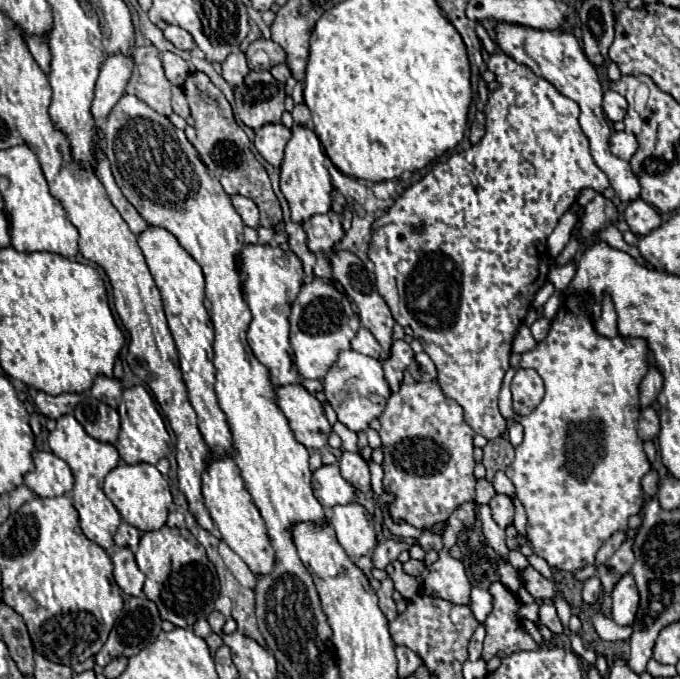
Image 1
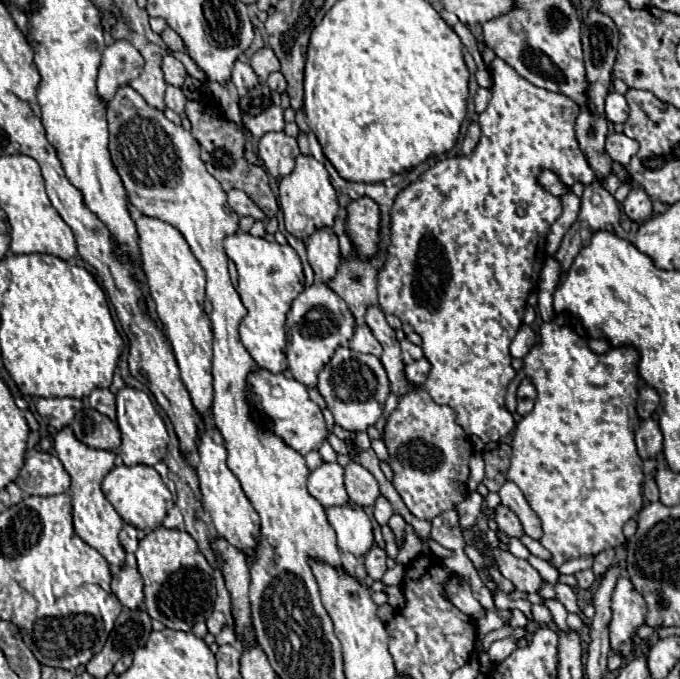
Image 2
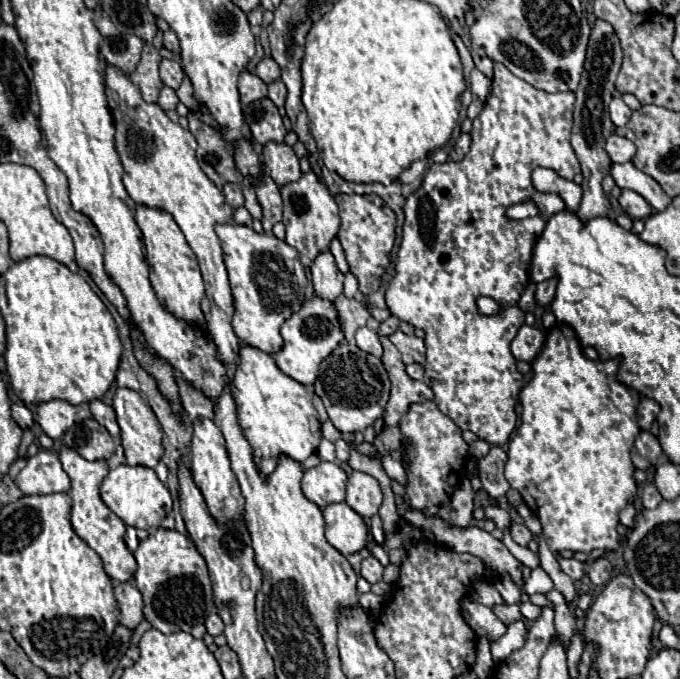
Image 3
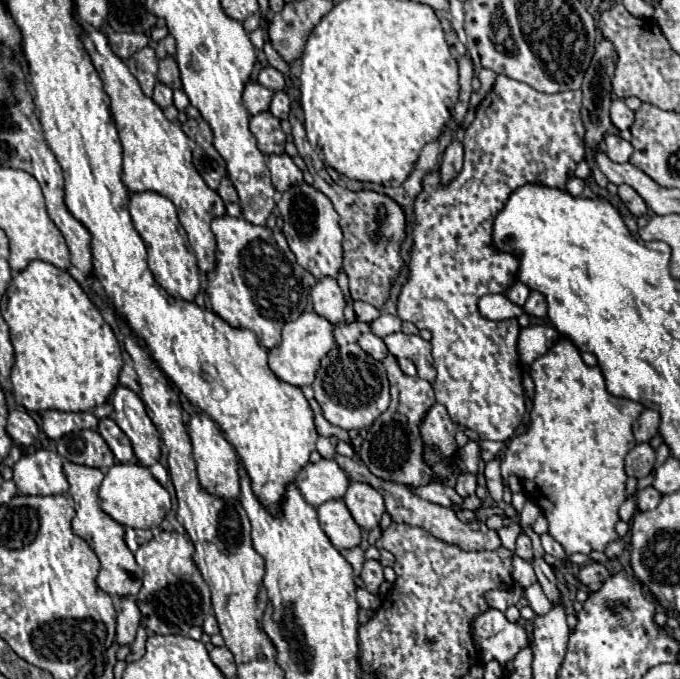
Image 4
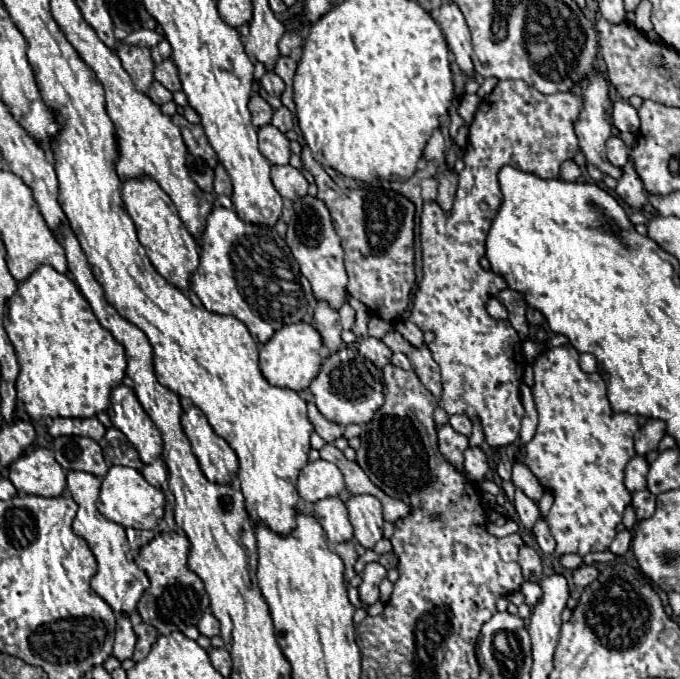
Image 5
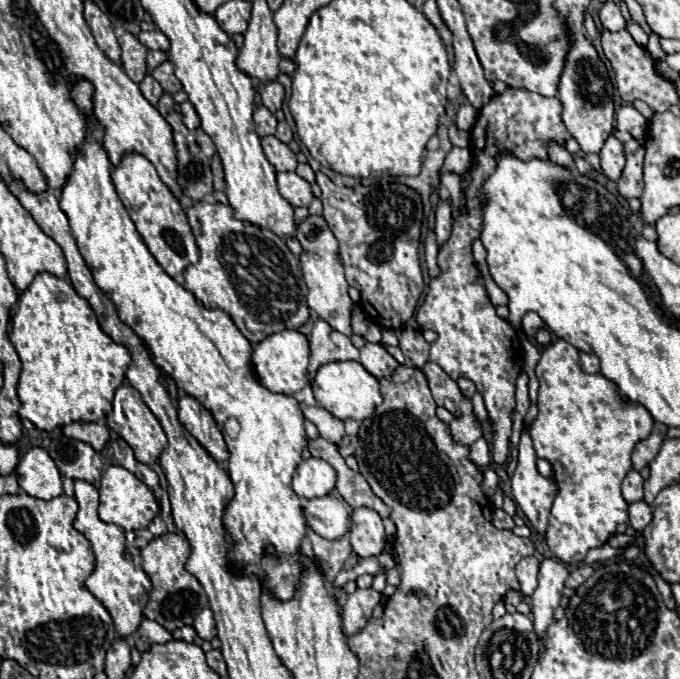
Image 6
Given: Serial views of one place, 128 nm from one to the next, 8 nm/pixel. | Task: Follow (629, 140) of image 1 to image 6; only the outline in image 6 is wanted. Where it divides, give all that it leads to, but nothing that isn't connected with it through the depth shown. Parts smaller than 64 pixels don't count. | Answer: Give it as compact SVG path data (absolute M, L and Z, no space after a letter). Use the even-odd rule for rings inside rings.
M610 136L604 142L604 148L600 150L600 164L604 170L604 176L608 176L610 180L618 180L622 174L622 168L626 164L626 156L624 156L624 146L618 138Z

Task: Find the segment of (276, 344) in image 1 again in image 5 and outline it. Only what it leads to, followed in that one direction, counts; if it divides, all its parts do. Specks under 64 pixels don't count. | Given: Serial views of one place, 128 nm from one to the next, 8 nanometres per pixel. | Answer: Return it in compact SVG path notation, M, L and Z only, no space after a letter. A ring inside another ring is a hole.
M214 208L208 214L206 228L200 236L200 266L192 276L192 288L208 312L238 318L248 326L250 334L258 344L266 344L272 338L272 334L280 330L284 324L300 322L306 314L312 296L312 288L308 280L302 276L284 238L280 238L274 228L264 224L248 224L240 220L234 210L226 208Z

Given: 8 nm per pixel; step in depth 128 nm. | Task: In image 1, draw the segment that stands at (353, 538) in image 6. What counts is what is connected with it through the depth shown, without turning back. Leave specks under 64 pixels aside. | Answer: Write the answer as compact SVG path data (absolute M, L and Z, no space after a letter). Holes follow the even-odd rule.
M344 452L340 458L340 474L356 488L356 490L370 490L370 470L366 460L358 452Z

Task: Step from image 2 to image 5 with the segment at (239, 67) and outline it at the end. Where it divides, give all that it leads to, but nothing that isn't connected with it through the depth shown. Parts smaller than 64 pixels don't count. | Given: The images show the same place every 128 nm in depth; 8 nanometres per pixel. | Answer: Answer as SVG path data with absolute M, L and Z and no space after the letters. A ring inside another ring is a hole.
M254 94L254 96L250 98L248 110L250 110L250 114L252 114L252 124L254 124L256 128L270 124L274 110L270 108L270 104L268 104L260 94Z

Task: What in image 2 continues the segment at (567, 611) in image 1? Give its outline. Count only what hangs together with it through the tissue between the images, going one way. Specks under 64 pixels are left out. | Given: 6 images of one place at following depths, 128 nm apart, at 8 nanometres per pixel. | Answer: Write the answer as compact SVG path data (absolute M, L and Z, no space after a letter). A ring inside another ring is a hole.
M532 554L529 556L528 561L538 570L545 581L550 584L557 584L559 577L558 568L554 568L548 561L540 559Z

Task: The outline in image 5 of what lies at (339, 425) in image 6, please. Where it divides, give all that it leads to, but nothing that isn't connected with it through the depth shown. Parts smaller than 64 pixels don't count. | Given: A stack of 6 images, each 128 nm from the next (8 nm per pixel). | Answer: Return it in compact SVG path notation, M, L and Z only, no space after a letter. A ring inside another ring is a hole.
M308 402L308 416L310 416L316 432L320 432L326 442L334 442L334 440L340 436L340 432L344 432L344 428L342 428L340 424L334 424L334 422L326 420L326 418L320 414L320 410L316 408L314 402Z

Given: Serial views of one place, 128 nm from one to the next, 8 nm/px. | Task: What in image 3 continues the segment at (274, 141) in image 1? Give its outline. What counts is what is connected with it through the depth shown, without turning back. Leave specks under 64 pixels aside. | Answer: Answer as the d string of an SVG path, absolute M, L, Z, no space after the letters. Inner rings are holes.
M268 142L262 150L262 160L266 164L268 174L274 178L278 186L284 186L288 182L294 182L302 176L298 156L294 154L294 148L286 142Z

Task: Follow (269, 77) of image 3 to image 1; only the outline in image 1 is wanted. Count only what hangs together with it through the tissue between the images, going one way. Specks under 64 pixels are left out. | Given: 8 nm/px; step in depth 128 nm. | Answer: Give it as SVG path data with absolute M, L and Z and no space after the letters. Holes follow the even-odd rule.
M266 38L254 40L250 44L246 56L248 56L250 70L270 70L272 66L286 60L286 54L284 54L282 46L276 44L274 40L266 40Z

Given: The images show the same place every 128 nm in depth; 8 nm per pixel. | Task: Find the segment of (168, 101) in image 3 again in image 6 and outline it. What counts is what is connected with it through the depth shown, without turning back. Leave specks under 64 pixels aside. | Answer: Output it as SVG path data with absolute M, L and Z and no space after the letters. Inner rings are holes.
M148 74L140 84L140 92L144 94L144 98L152 104L152 106L156 106L158 104L158 100L160 100L160 96L164 94L164 90L162 90L162 86Z

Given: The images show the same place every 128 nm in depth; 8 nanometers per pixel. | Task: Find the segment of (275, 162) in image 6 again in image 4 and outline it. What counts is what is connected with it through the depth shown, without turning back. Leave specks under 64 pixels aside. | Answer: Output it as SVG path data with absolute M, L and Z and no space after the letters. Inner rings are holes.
M270 110L250 116L250 132L258 140L262 154L282 154L286 144L286 134L280 128L280 120L272 116Z

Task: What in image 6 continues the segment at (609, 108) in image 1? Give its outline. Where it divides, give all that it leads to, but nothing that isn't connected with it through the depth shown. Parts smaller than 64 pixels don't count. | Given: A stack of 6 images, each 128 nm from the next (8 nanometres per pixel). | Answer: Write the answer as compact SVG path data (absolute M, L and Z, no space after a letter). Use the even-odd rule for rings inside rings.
M622 106L616 114L616 128L620 132L630 132L636 140L644 140L648 132L648 118L644 118L634 106Z

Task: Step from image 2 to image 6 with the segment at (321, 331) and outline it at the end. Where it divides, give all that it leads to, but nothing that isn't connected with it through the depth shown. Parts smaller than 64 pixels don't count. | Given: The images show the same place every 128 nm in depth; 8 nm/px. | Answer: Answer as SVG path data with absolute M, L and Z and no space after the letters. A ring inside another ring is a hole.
M282 330L282 332L268 336L254 348L254 354L252 354L252 362L254 362L260 382L268 390L282 392L282 394L294 394L300 388L304 388L306 384L310 384L308 358L310 358L308 338L304 334L300 334L298 330Z

